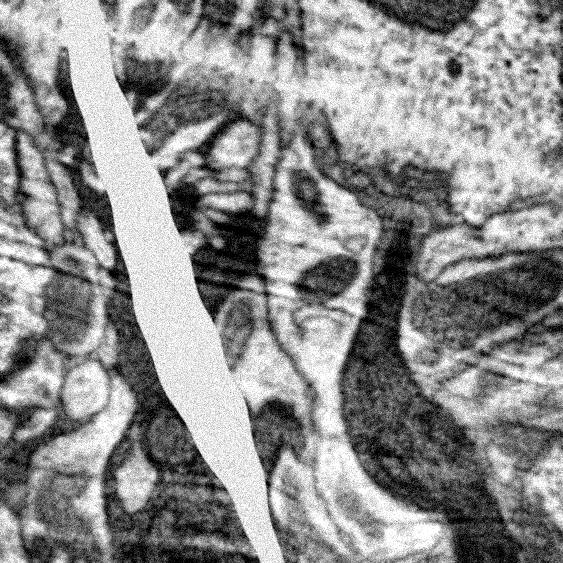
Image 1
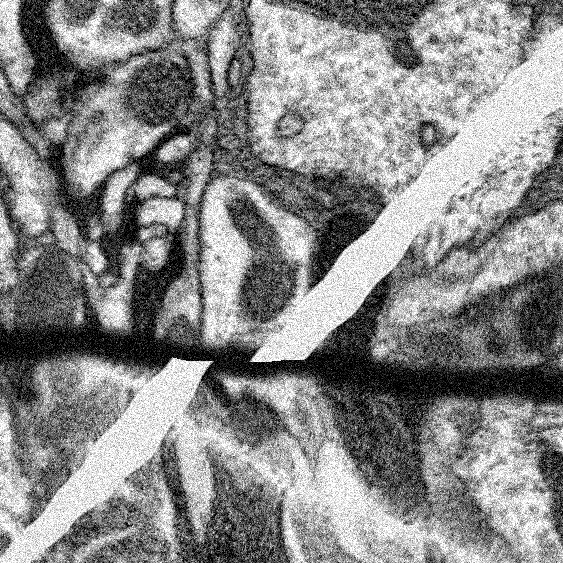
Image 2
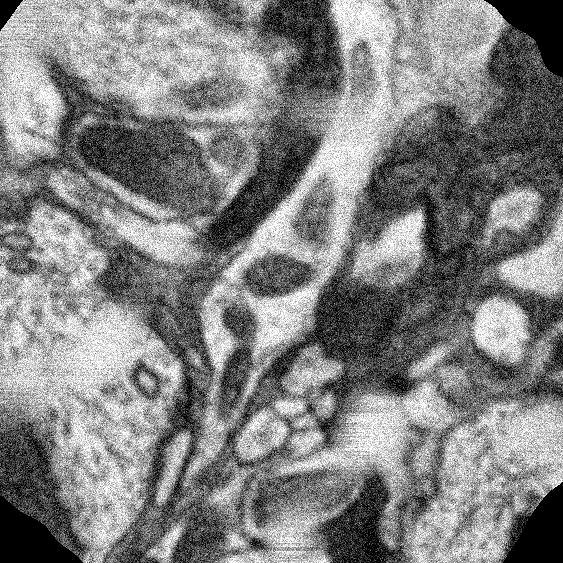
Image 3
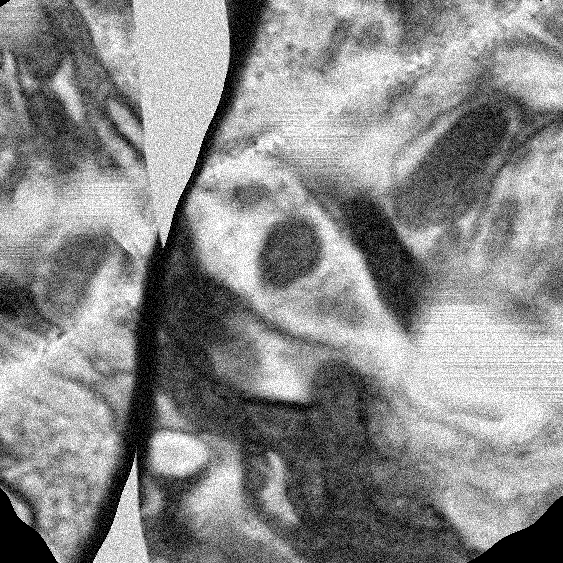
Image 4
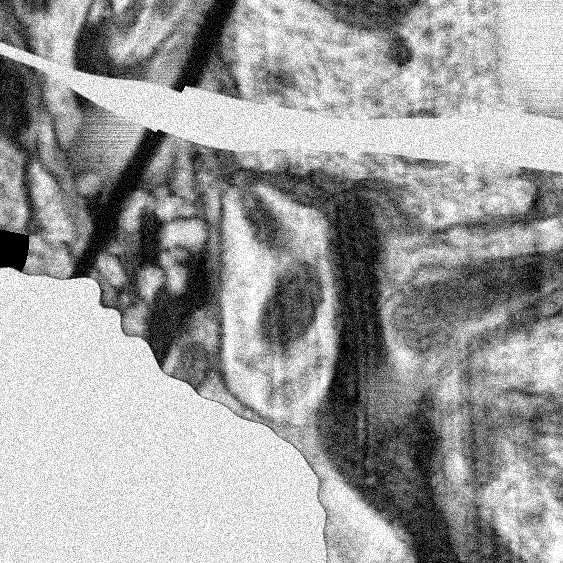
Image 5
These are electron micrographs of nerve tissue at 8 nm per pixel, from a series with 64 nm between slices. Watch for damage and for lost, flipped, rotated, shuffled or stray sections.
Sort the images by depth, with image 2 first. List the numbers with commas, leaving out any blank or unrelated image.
2, 5, 1, 4, 3

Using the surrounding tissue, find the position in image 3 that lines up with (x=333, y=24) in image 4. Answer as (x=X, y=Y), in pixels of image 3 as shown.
(x=16, y=274)

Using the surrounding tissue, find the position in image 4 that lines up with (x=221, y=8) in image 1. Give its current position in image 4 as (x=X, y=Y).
(x=50, y=113)

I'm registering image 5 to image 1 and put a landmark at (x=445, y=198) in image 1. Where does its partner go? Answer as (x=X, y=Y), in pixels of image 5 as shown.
(x=397, y=199)

